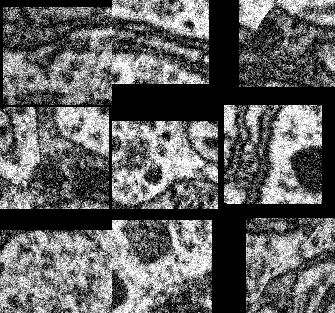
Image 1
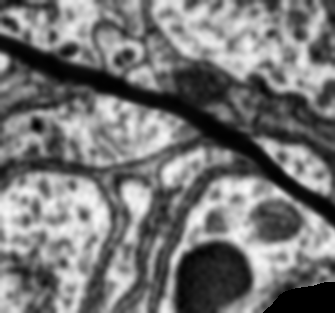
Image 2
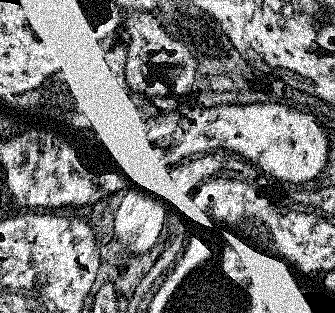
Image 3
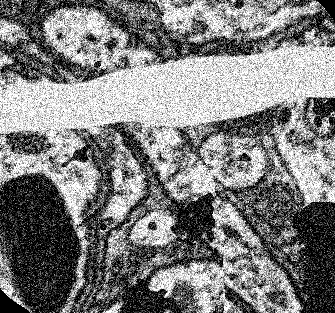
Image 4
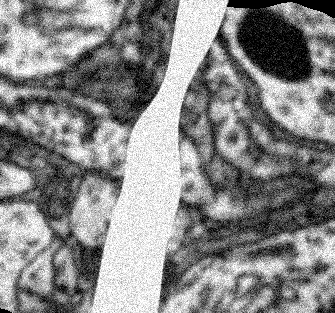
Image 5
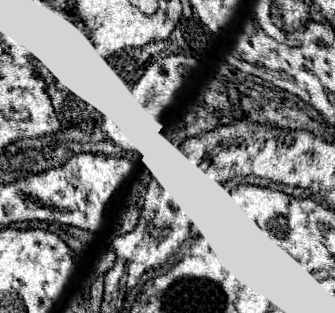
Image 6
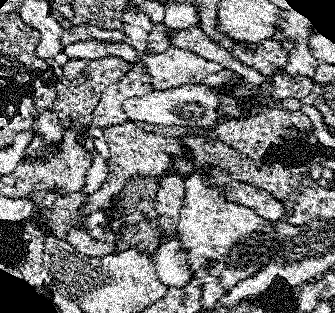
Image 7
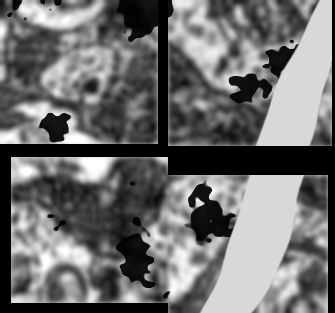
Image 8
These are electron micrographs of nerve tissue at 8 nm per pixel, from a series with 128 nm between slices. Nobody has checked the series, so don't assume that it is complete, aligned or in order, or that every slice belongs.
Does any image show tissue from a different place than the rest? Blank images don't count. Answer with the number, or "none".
7

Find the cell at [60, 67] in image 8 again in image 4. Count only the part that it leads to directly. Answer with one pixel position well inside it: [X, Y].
[233, 163]

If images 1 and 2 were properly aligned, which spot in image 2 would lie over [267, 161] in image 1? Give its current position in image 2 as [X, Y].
[166, 267]

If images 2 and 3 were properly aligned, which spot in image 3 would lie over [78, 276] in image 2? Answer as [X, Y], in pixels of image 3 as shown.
[65, 312]

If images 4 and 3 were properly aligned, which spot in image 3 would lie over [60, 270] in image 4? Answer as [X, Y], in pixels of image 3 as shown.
[189, 309]

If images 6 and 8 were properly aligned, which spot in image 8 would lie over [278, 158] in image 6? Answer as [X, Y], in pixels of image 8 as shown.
[232, 193]

